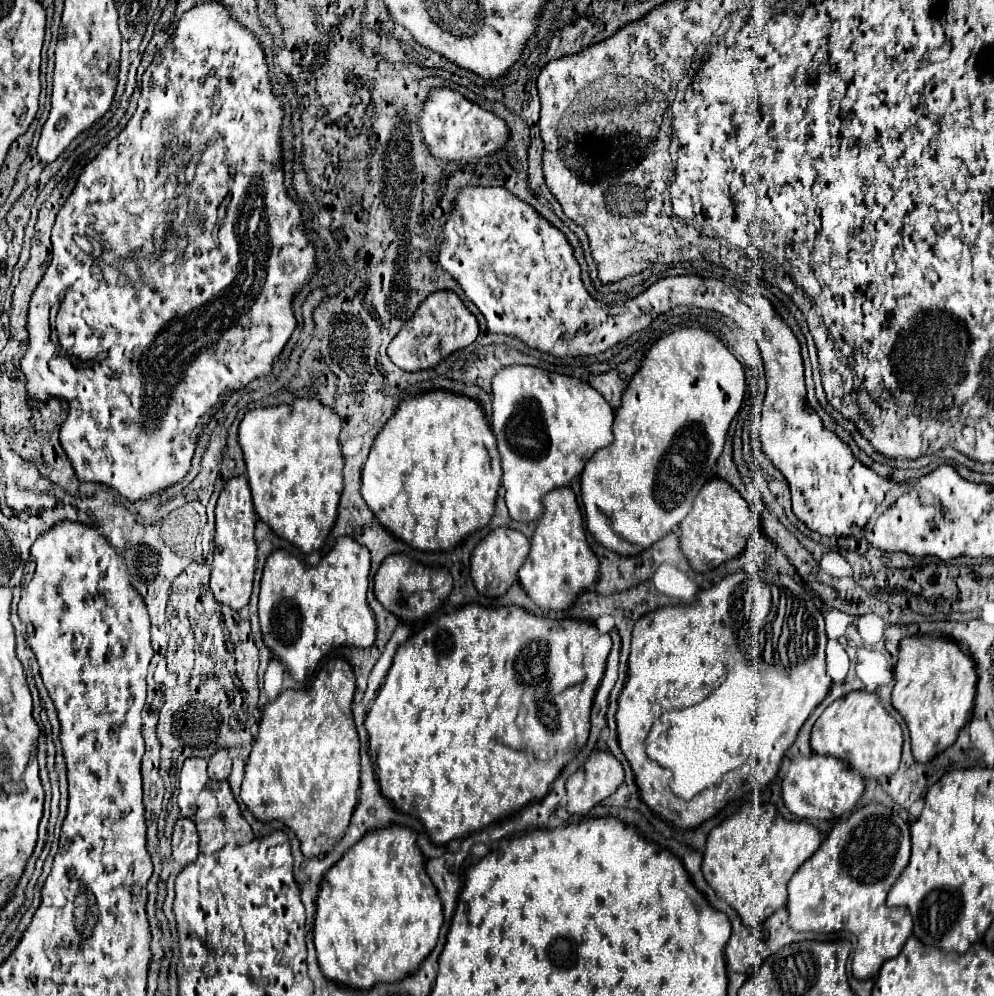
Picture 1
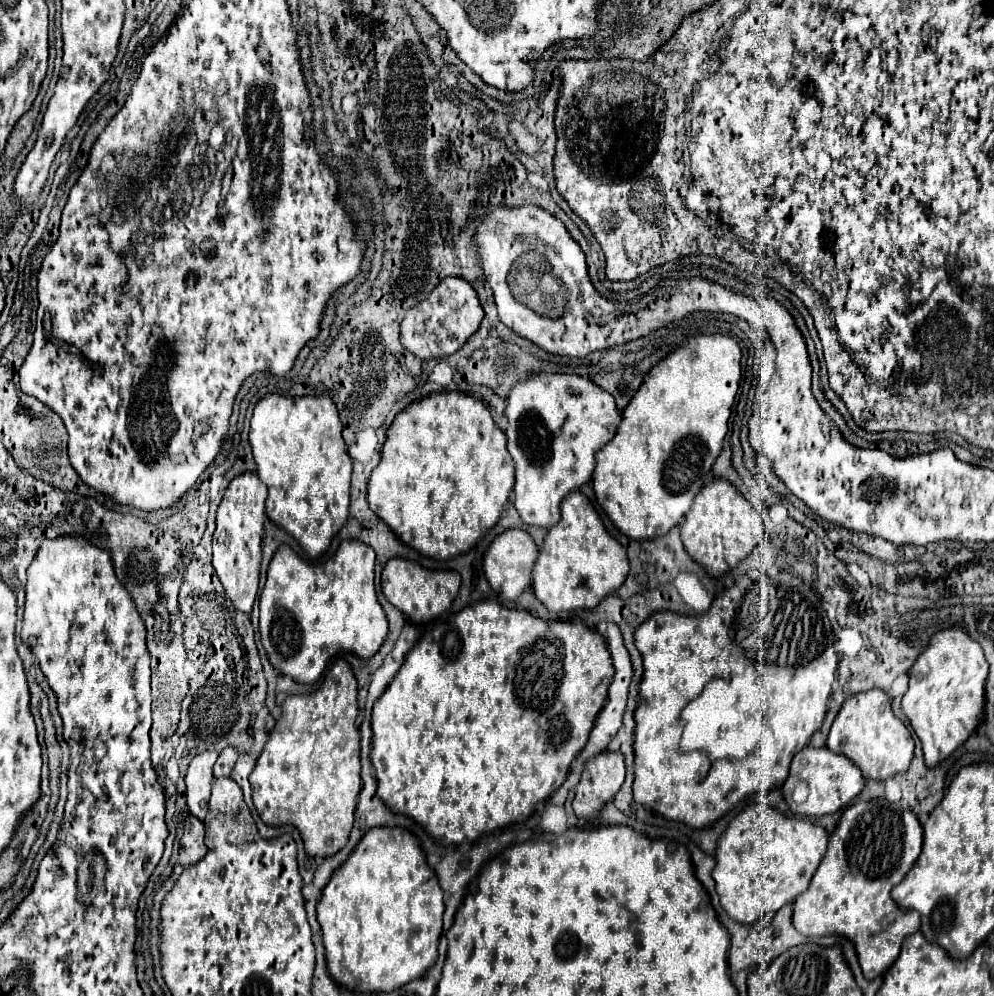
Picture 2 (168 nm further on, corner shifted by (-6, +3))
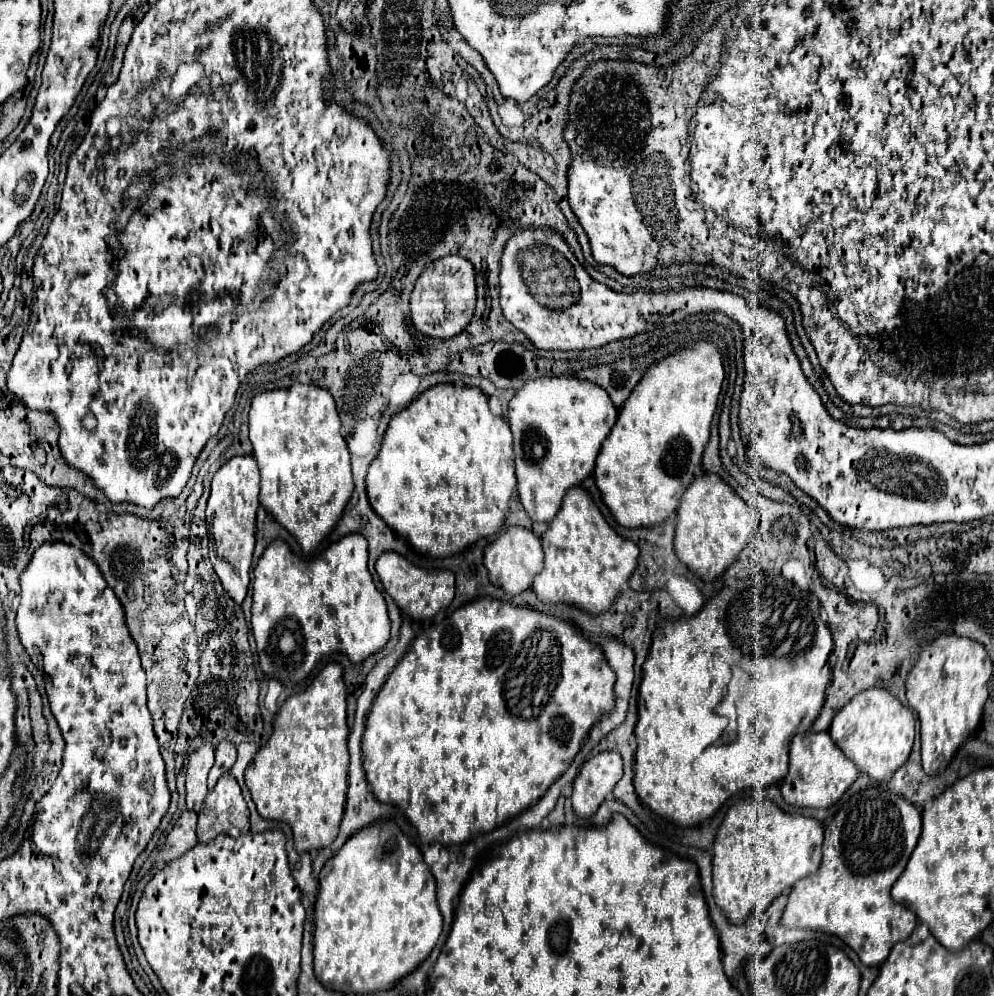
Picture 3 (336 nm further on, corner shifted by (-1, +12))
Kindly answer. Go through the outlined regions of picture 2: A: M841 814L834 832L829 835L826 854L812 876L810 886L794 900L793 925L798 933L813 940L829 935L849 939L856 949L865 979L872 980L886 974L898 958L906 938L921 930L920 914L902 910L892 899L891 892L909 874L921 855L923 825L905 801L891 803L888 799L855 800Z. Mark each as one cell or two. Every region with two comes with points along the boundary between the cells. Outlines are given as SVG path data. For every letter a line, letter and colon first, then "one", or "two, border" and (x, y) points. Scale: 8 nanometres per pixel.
A: one

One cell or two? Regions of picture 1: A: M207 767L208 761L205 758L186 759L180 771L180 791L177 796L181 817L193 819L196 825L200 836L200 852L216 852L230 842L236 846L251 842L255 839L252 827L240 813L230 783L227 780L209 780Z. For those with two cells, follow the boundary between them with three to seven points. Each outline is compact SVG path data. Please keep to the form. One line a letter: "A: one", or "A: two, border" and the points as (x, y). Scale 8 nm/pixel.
A: two, border (209, 780), (195, 797), (196, 810), (192, 816), (193, 818)

